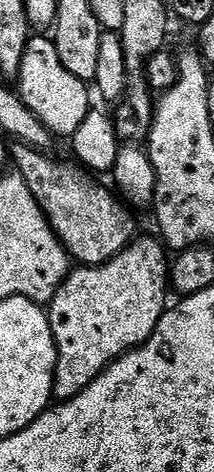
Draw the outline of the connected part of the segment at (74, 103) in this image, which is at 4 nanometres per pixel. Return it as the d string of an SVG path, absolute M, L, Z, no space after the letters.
M43 34L32 35L29 46L25 46L25 54L21 58L21 70L17 77L17 93L25 106L36 115L56 137L70 138L74 136L77 126L85 122L88 112L93 107L91 96L87 93L88 85L84 81L73 78L69 70L65 70L61 57L57 55L54 39L47 40Z

